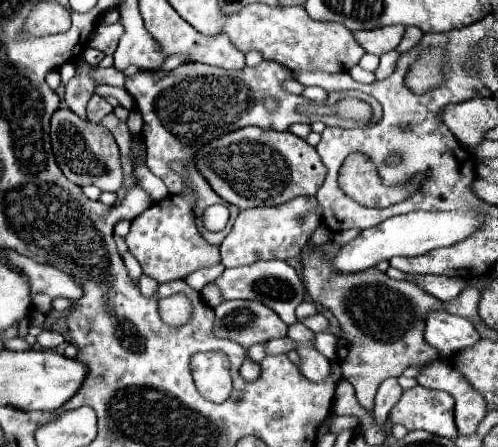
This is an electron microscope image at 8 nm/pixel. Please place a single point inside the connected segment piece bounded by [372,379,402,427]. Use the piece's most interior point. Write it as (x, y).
(389, 392)

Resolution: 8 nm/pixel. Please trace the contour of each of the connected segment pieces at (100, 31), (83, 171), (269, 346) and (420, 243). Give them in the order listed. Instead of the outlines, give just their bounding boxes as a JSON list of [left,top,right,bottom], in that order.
[[88,23,124,55],[52,109,122,191],[266,337,298,355],[332,211,482,273]]

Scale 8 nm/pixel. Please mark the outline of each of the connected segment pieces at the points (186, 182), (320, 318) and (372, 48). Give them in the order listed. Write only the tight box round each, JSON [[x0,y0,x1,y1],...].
[[126,61,358,245],[302,313,328,333],[354,25,404,55]]

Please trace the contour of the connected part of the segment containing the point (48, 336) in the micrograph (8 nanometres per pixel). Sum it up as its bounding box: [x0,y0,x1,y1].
[36,331,64,349]

